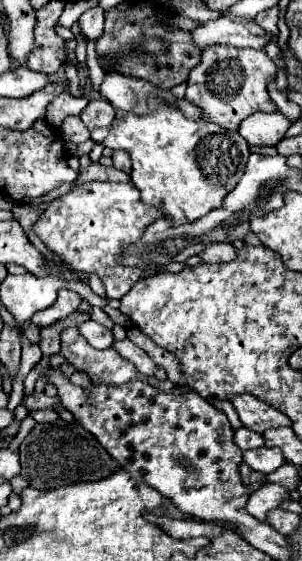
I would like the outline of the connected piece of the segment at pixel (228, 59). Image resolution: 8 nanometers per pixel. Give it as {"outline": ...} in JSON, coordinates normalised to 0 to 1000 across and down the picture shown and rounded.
{"outline":[[[748,78],[689,82],[669,93],[662,114],[642,118],[629,128],[616,175],[629,182],[649,182],[662,193],[675,193],[695,217],[715,217],[735,228],[775,235],[788,232],[788,221],[828,203],[921,196],[881,160],[881,146],[907,132],[914,132],[914,118],[881,100],[874,89],[781,86],[781,82],[748,82]]]}

